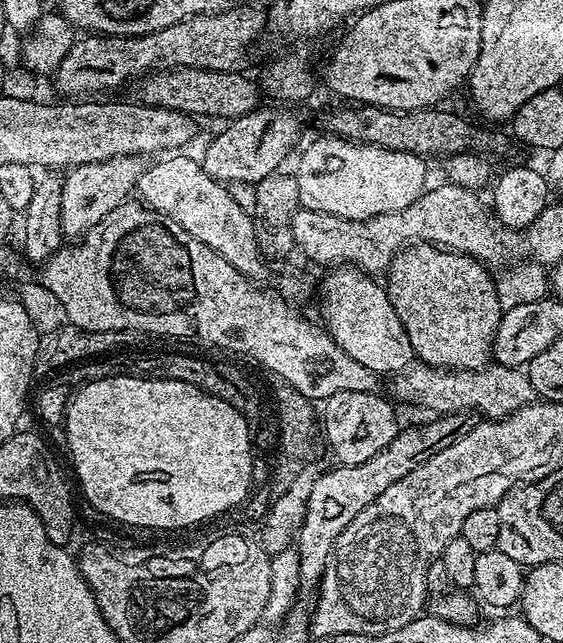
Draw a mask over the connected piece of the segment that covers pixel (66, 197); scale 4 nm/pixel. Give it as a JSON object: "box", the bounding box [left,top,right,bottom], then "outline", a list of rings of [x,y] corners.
{"box":[62,156,145,238],"outline":[[[119,156],[106,162],[96,162],[71,169],[63,177],[62,186],[62,230],[65,237],[82,238],[106,214],[110,214],[119,204],[136,192],[136,184],[144,173],[145,161],[139,156]]]}

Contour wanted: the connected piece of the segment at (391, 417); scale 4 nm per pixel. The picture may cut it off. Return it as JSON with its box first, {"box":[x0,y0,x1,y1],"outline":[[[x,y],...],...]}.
{"box":[322,392,402,465],"outline":[[[343,392],[323,401],[322,436],[323,439],[324,436],[328,439],[328,444],[332,447],[333,454],[340,459],[337,461],[341,465],[370,462],[394,442],[402,430],[402,424],[396,421],[393,401],[389,400],[383,400],[376,392]]]}

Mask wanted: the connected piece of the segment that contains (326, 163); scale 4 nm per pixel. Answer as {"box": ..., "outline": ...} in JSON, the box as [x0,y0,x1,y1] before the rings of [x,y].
{"box":[295,134,429,220],"outline":[[[327,134],[320,138],[321,140],[314,141],[305,150],[304,157],[300,160],[300,172],[295,173],[301,208],[309,208],[322,214],[334,214],[347,220],[372,220],[382,214],[406,210],[414,202],[418,202],[429,187],[428,168],[424,165],[427,163],[423,156],[382,149],[376,145],[359,144]]]}

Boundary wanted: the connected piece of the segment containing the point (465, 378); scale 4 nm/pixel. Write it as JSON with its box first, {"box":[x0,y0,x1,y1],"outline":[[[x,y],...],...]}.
{"box":[392,362,537,420],"outline":[[[420,362],[415,366],[399,373],[395,377],[392,388],[396,391],[397,401],[405,400],[408,404],[417,404],[420,408],[429,408],[432,414],[473,414],[477,412],[480,418],[488,420],[505,420],[508,416],[521,412],[522,409],[537,399],[537,392],[531,384],[531,378],[524,368],[506,368],[503,365],[493,365],[482,368],[477,372],[464,370],[453,372],[446,368],[430,368],[427,364]]]}

